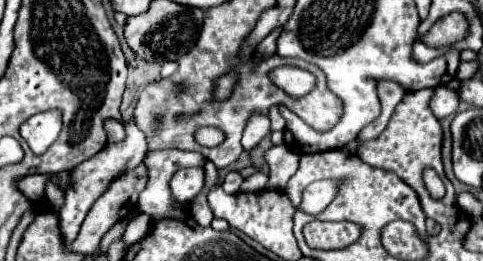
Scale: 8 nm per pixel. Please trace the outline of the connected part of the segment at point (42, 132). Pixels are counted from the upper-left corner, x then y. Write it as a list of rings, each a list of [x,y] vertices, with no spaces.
[[[47,110],[31,116],[21,124],[19,132],[34,154],[43,154],[59,136],[62,129],[62,114]]]

